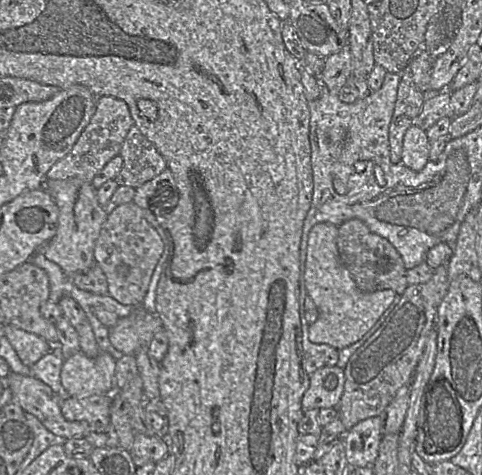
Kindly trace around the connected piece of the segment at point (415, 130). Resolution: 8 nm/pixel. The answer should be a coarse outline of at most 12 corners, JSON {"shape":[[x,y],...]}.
{"shape":[[413,124],[404,135],[401,163],[419,172],[430,140]]}

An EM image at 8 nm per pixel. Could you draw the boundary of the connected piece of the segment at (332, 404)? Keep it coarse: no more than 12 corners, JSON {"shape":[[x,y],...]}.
{"shape":[[323,366],[309,374],[303,410],[336,408],[345,373]]}

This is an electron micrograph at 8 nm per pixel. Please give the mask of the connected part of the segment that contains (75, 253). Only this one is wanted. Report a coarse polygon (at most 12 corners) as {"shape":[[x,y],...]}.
{"shape":[[45,180],[58,208],[44,256],[73,280],[107,214],[92,183]]}

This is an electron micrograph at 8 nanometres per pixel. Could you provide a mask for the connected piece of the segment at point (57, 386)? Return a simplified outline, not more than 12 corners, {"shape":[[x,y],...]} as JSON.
{"shape":[[61,345],[30,367],[32,376],[66,397],[60,378],[64,361]]}

